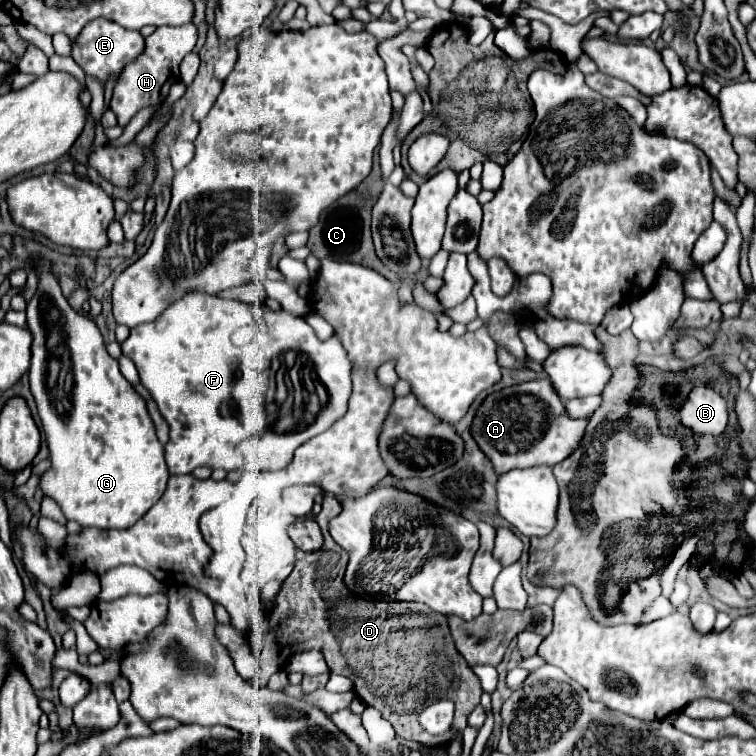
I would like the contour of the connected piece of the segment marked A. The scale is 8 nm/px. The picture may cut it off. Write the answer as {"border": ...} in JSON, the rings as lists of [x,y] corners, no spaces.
{"border":[[[530,380],[492,392],[476,410],[470,434],[478,448],[488,456],[494,472],[504,474],[514,468],[554,466],[568,458],[584,434],[586,420],[572,420],[564,412],[564,404],[554,396],[550,380]]]}

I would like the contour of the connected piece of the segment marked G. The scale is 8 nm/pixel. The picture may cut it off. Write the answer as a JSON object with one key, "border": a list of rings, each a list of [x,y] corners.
{"border":[[[28,258],[26,268],[34,270],[38,276],[38,292],[26,306],[28,326],[34,336],[30,388],[38,404],[52,458],[52,470],[42,474],[42,492],[52,496],[60,504],[64,516],[76,520],[80,526],[128,528],[162,496],[162,490],[166,488],[170,474],[164,462],[164,446],[154,434],[144,400],[122,376],[118,360],[106,352],[94,320],[74,312],[62,296],[50,262],[46,258]]]}

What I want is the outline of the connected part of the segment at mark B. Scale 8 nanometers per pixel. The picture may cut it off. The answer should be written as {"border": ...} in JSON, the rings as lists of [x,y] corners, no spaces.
{"border":[[[692,390],[680,408],[680,420],[694,434],[718,436],[728,424],[726,402],[714,390]]]}

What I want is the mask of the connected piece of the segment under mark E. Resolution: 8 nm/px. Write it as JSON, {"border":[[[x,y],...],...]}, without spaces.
{"border":[[[96,18],[90,24],[86,24],[82,28],[82,32],[72,40],[72,54],[70,56],[88,76],[92,76],[94,80],[98,80],[106,86],[106,82],[110,78],[114,78],[114,80],[120,78],[122,70],[144,52],[144,46],[146,46],[146,42],[140,32],[126,30],[106,18]]]}

